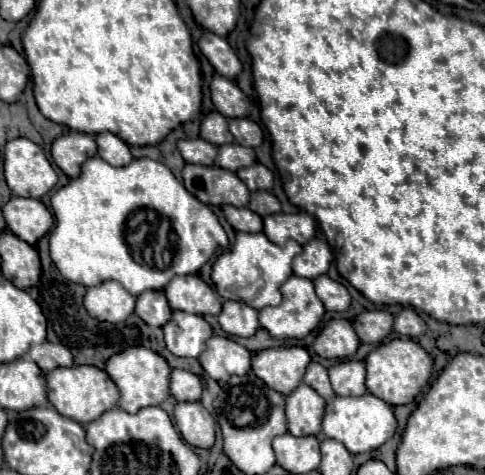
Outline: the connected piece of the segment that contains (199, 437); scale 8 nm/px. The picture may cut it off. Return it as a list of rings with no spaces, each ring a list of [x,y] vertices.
[[[178,402],[174,408],[174,420],[188,444],[198,448],[210,448],[214,444],[216,424],[200,402]]]

